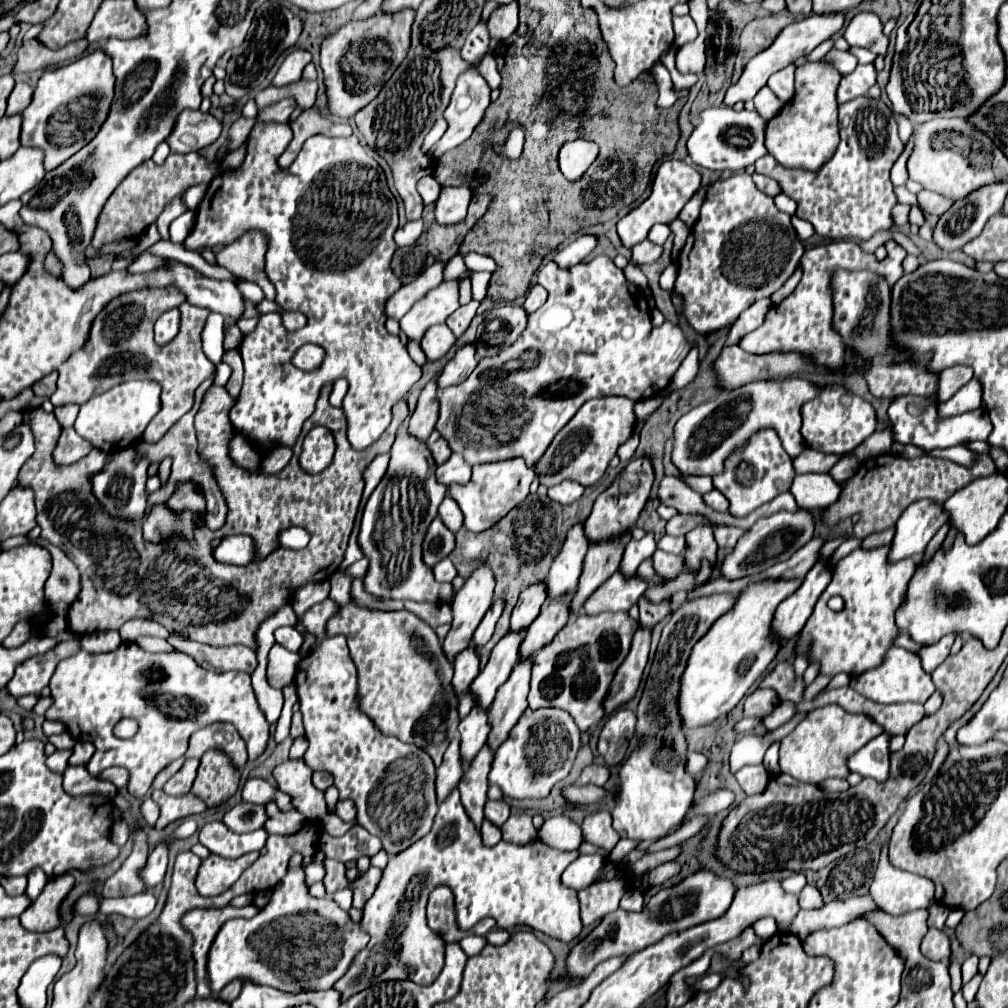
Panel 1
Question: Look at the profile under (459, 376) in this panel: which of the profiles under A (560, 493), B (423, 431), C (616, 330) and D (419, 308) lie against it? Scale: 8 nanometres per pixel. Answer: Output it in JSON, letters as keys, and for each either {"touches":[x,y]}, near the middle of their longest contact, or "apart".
{"A":"apart","B":{"touches":[437,385]},"C":{"touches":[463,380]},"D":"apart"}

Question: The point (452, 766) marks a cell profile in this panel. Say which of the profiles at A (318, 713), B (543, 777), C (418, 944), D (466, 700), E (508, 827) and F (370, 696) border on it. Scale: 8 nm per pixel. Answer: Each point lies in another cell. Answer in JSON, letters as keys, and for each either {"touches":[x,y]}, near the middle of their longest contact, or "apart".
{"A":{"touches":[434,783]},"B":"apart","C":{"touches":[448,793]},"D":"apart","E":"apart","F":{"touches":[445,750]}}

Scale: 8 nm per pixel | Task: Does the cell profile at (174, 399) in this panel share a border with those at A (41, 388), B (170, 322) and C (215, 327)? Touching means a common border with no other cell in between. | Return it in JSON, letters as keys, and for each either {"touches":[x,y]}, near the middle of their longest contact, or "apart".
{"A":{"touches":[55,385]},"B":{"touches":[176,333]},"C":{"touches":[201,342]}}

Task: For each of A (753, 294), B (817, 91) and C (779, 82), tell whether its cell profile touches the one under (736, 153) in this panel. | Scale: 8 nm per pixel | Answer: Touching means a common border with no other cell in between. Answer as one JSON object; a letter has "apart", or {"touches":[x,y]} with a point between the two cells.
{"A":{"touches":[735,171]},"B":{"touches":[764,138]},"C":"apart"}

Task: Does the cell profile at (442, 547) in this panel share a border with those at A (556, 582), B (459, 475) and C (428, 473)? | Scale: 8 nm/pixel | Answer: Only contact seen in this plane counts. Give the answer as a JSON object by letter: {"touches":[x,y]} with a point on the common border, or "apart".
{"A":"apart","B":"apart","C":{"touches":[423,544]}}

